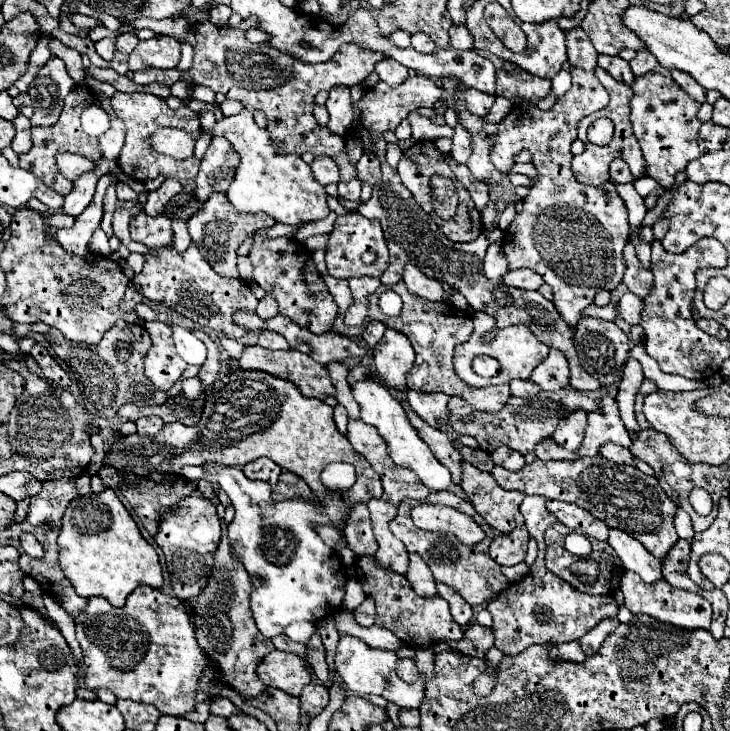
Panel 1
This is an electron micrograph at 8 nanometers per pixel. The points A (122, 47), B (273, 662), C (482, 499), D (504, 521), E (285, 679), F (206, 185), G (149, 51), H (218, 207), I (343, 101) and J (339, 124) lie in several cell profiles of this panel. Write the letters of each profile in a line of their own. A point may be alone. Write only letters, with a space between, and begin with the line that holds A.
A
B E
C D
F
G
H
I J

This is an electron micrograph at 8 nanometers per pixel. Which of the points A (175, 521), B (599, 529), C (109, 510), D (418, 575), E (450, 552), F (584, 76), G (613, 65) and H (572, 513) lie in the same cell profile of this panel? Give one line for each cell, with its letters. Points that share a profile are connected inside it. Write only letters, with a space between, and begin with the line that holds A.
A
B H
C
D
E
F
G

